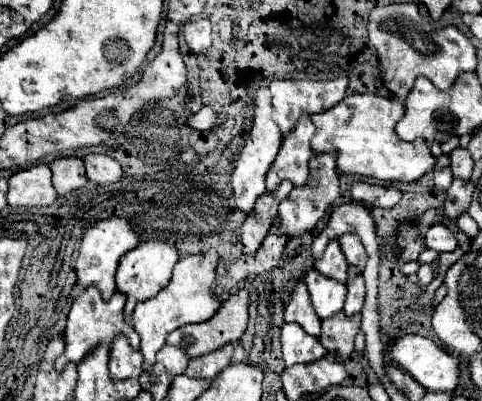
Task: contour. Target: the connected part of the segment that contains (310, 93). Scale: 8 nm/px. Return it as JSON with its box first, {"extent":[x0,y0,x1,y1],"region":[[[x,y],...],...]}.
{"extent":[270,77,348,135],"region":[[[340,77],[340,79],[334,79],[334,81],[310,81],[310,79],[286,81],[286,79],[276,79],[276,81],[270,83],[272,105],[274,105],[272,119],[278,123],[282,135],[288,135],[302,115],[328,111],[330,107],[340,103],[346,97],[346,89],[348,89],[348,79],[346,77]]]}

